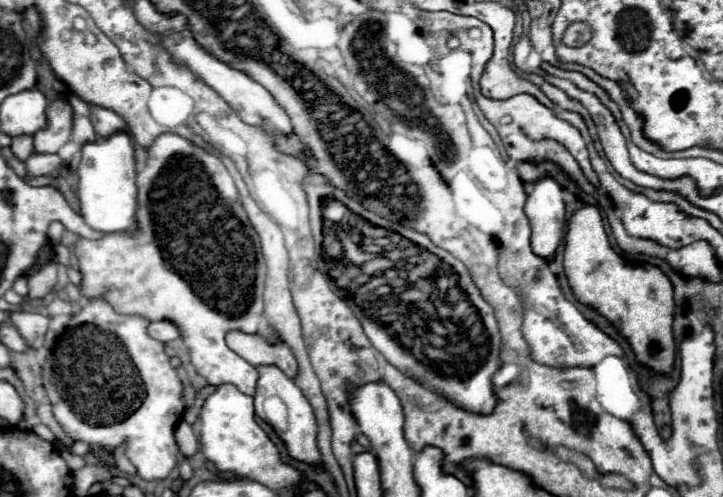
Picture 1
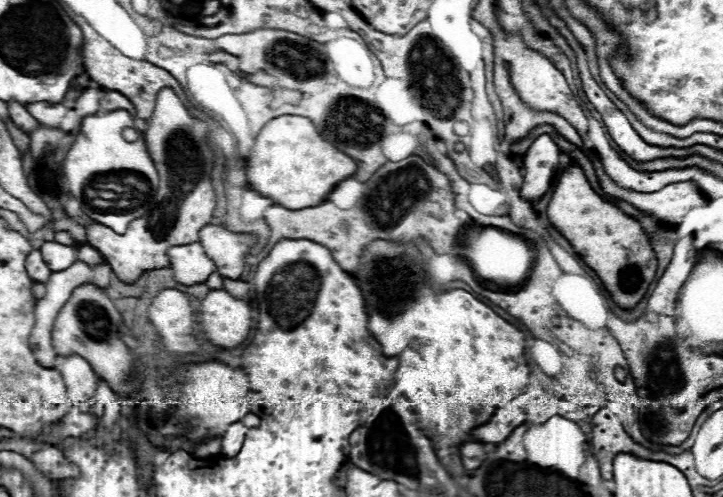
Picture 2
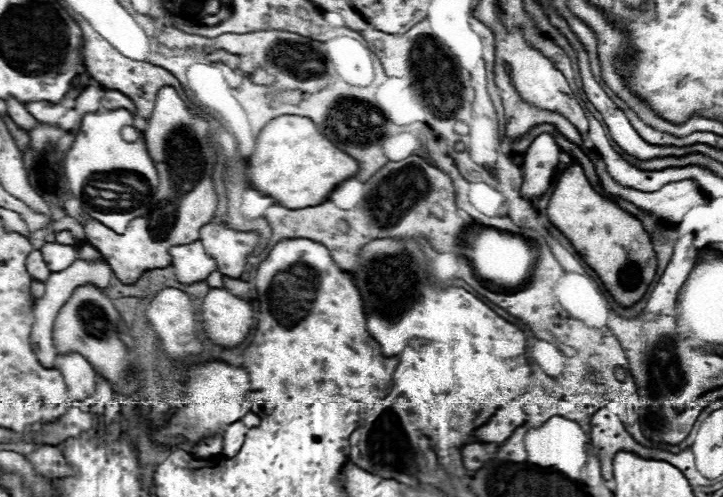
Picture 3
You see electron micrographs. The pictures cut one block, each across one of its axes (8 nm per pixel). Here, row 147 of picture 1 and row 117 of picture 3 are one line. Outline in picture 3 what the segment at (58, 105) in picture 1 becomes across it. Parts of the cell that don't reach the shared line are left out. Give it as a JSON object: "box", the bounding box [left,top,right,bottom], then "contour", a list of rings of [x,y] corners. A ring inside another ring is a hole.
{"box":[26,102,66,126],"contour":[[[30,102],[26,104],[26,110],[42,124],[58,126],[60,118],[66,114],[66,108],[62,104],[50,104],[50,102]]]}

